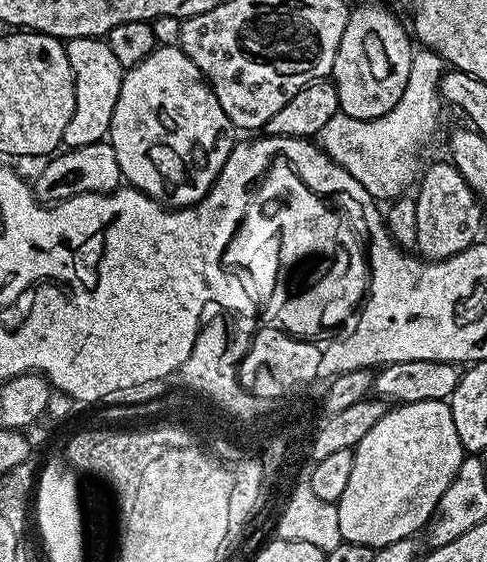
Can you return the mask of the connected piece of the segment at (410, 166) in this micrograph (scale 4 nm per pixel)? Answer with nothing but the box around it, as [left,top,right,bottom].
[352,48,446,203]

